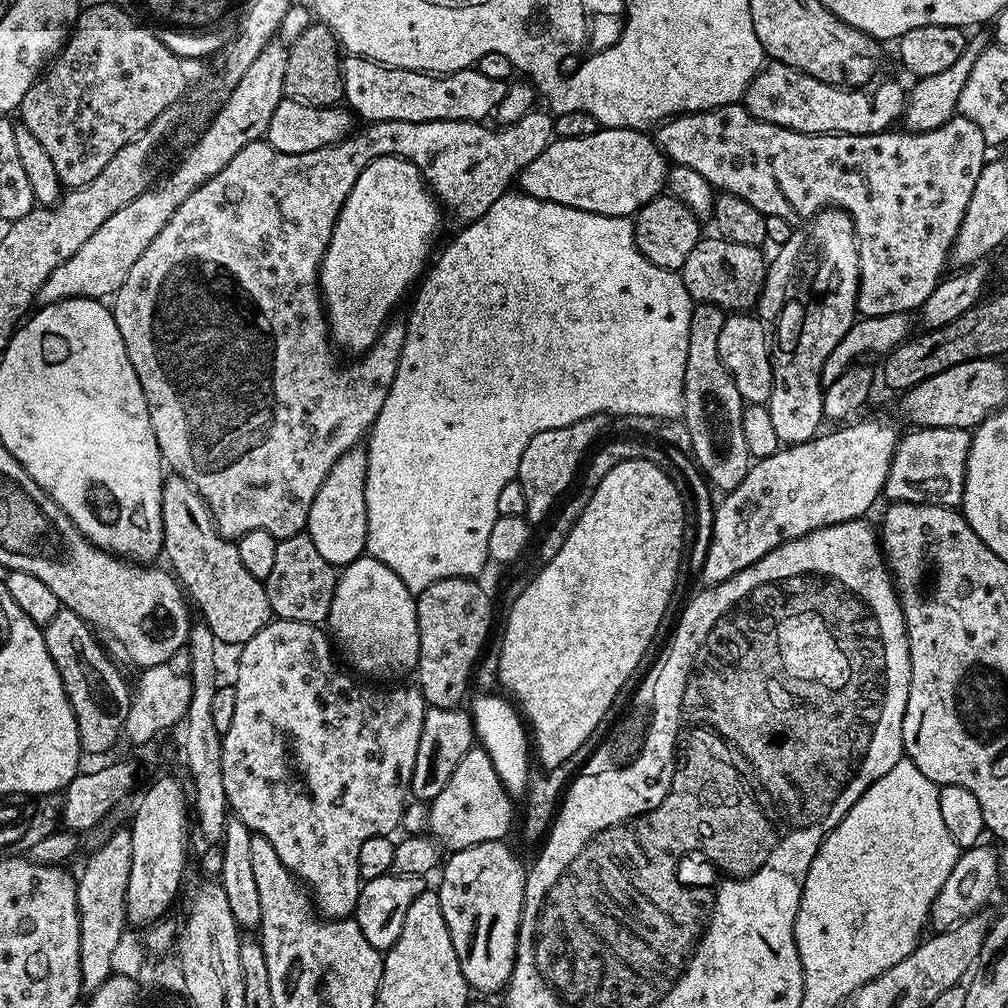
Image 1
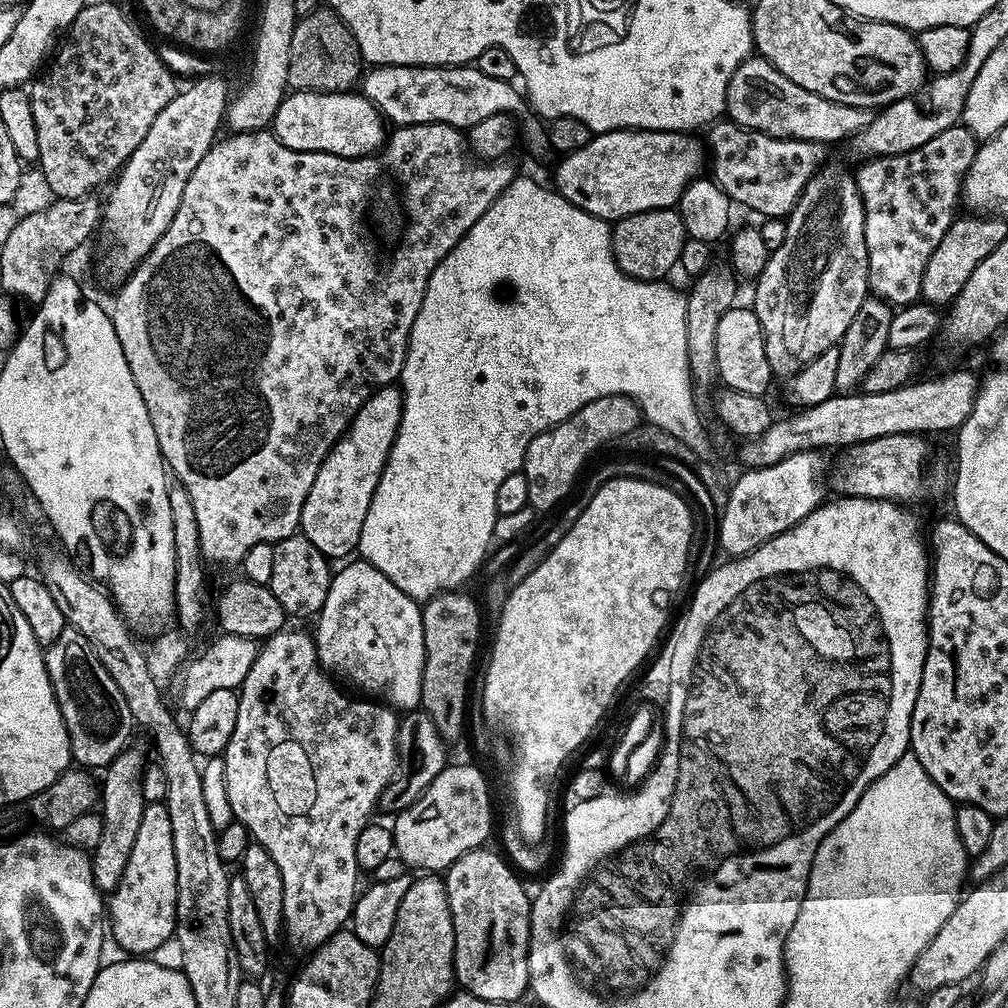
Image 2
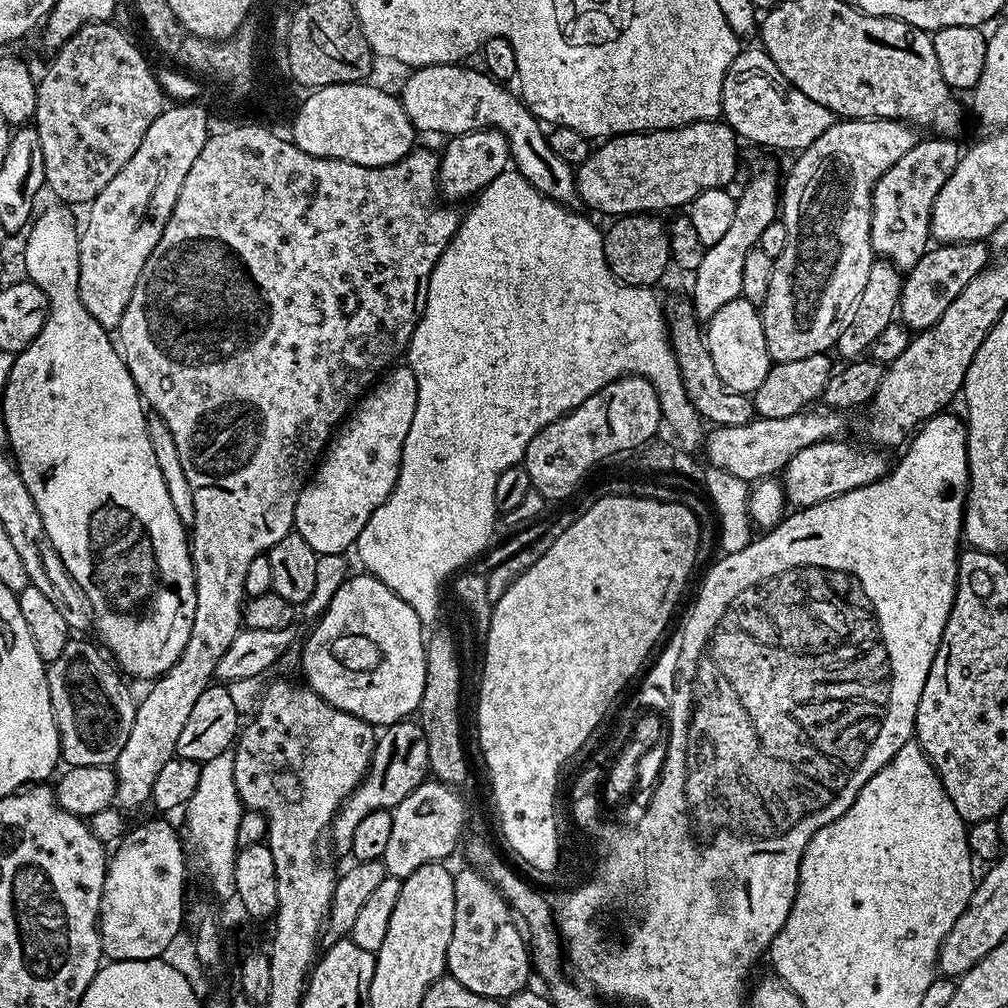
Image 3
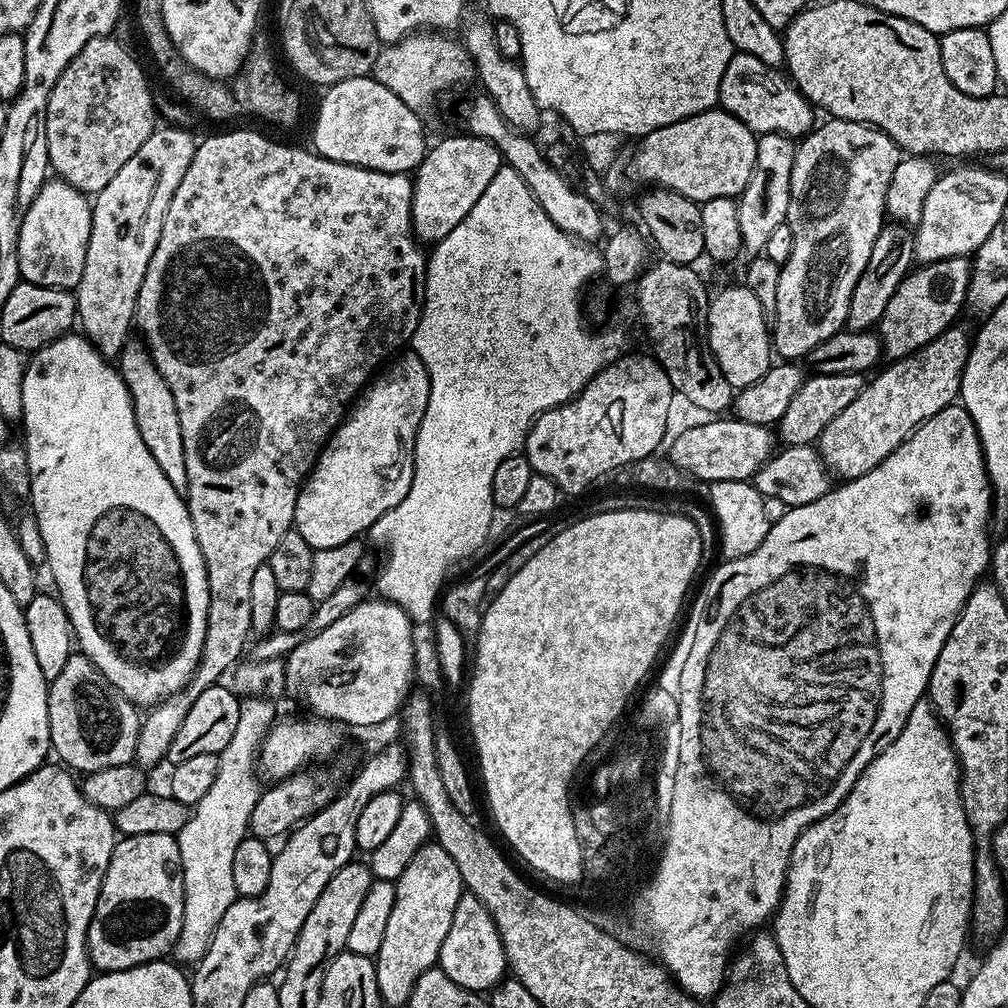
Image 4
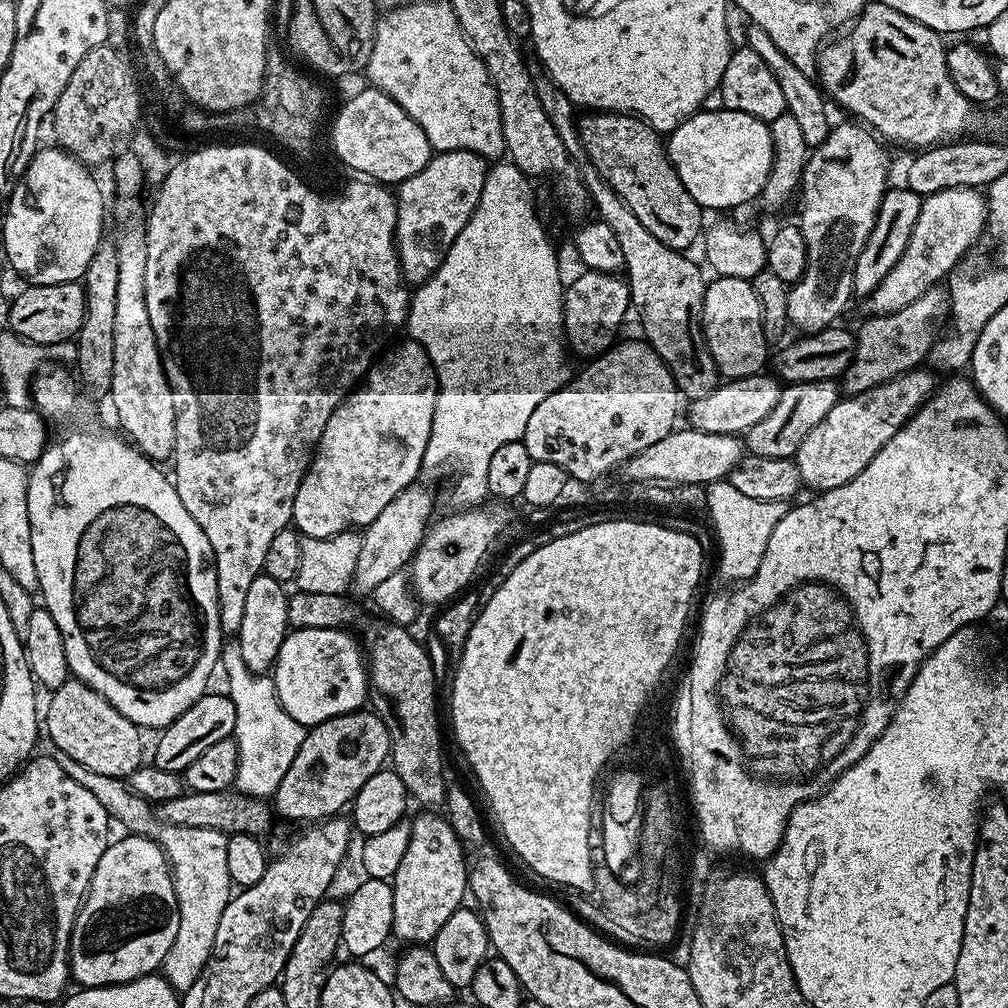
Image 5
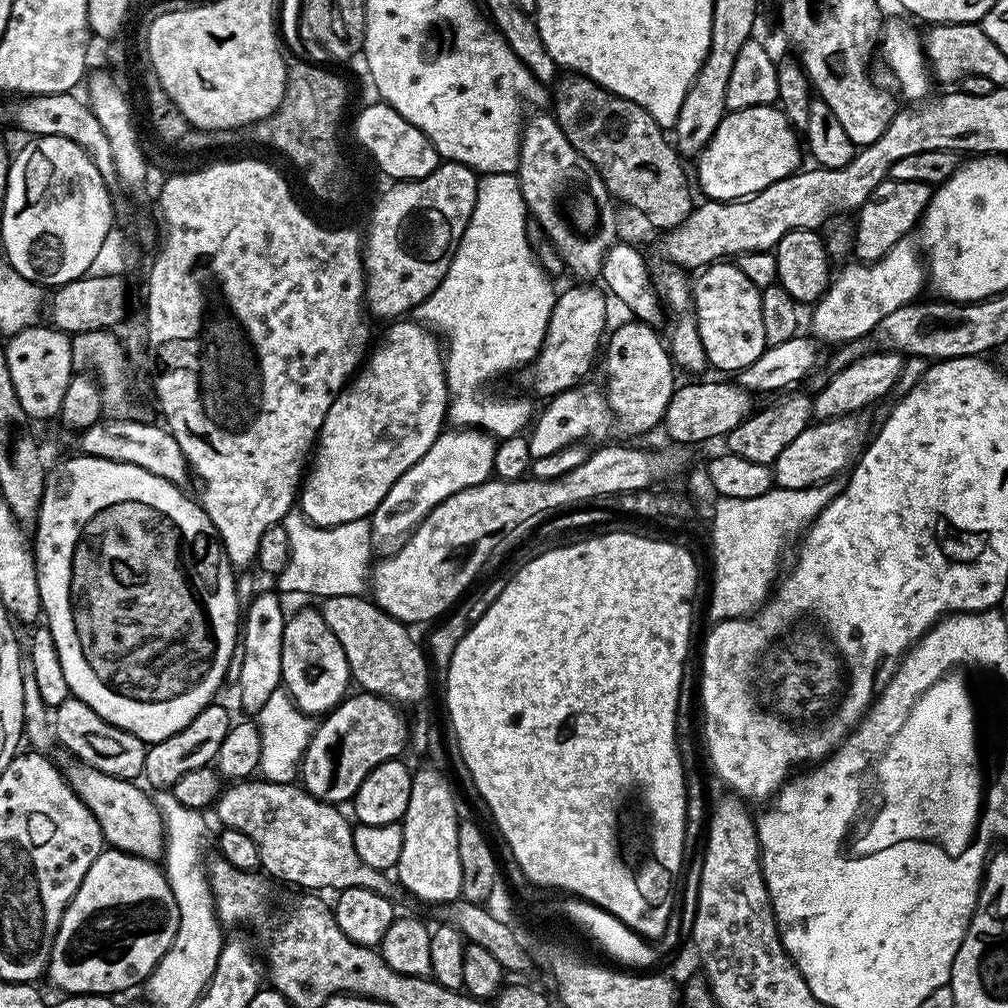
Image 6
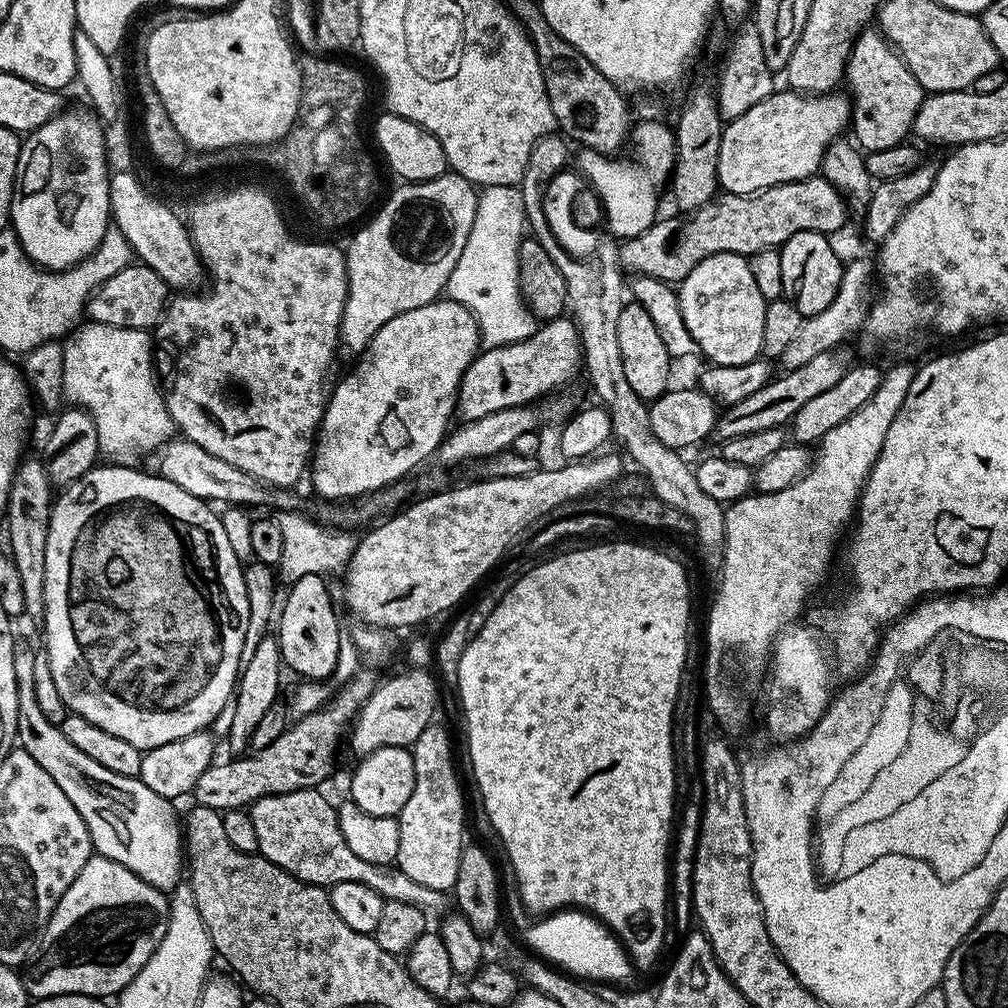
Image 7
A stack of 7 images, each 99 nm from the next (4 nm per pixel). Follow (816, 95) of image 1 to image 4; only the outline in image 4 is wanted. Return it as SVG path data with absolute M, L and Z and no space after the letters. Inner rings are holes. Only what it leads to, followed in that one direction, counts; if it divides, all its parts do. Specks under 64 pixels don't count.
M736 52L730 58L726 74L722 74L719 107L757 134L773 132L803 138L814 127L813 105L796 89L791 79L780 68L771 68L766 66L766 62L758 62L758 58L749 52Z

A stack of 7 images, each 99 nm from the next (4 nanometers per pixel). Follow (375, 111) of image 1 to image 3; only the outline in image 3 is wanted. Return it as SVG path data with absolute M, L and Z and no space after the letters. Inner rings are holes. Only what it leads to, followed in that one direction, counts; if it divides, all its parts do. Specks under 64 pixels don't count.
M463 63L431 64L407 73L409 76L398 91L398 99L417 133L441 132L444 138L451 138L477 132L480 128L497 128L508 139L510 160L515 171L522 173L526 182L546 198L563 204L565 208L575 209L581 199L576 189L573 165L562 162L562 158L550 150L541 121L513 89L512 92L508 89L511 87L495 80L479 67L464 67L468 66Z

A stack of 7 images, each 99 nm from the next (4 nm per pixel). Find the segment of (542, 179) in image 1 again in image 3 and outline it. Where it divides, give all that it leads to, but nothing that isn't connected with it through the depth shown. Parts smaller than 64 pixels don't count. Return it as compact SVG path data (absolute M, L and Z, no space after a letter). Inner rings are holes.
M720 118L660 132L627 132L601 144L601 148L593 147L586 162L575 169L576 189L585 205L605 212L608 218L660 214L663 208L683 209L702 190L728 188L740 164L737 134Z

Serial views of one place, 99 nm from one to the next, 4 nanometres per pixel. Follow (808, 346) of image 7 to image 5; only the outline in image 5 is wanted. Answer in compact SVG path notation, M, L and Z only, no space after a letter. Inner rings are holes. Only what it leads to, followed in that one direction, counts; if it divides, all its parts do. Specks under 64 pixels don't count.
M951 188L950 190L938 190L938 194L930 194L929 196L923 197L920 201L918 222L914 222L914 234L910 234L910 242L906 242L906 250L902 250L902 258L898 258L898 262L894 262L894 270L890 270L890 274L886 274L886 278L882 278L880 285L866 298L866 304L868 304L869 308L867 311L871 315L881 316L882 314L890 314L894 310L902 310L902 306L910 306L910 302L914 302L914 298L922 298L922 294L926 294L926 290L937 287L947 277L948 273L967 257L964 255L967 254L968 247L979 238L980 231L985 231L987 219L988 201L983 191L974 188Z

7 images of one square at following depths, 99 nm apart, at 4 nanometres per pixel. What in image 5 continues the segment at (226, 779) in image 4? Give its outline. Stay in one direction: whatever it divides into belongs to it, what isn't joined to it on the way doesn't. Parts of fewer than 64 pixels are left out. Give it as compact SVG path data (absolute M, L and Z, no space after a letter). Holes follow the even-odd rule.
M239 637L225 639L221 648L220 667L227 674L226 694L234 702L236 731L234 739L238 746L240 765L236 775L235 791L257 798L272 798L279 783L286 775L306 733L305 725L294 722L280 705L276 684L271 675L251 672L242 659ZM52 748L50 755L78 786L86 786L98 802L108 812L113 821L120 820L120 824L132 834L143 834L149 840L156 841L168 857L172 869L172 881L178 902L178 934L174 934L174 946L166 954L162 965L162 975L170 982L170 986L177 993L184 993L202 974L202 970L212 959L214 934L218 934L218 922L222 922L222 910L226 910L229 900L234 895L234 885L230 878L230 870L226 867L226 844L228 836L218 830L209 828L187 828L174 826L160 819L154 814L154 808L149 800L137 795L126 786L119 776L94 774L94 770L86 770L82 762L74 762L70 754Z

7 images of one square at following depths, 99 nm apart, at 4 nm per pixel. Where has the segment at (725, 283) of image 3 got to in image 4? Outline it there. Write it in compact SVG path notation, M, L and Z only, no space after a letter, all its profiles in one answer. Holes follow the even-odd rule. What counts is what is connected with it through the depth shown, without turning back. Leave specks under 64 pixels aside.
M762 132L756 137L754 174L736 200L738 230L742 230L742 252L745 257L761 255L770 233L786 223L790 210L790 174L794 174L797 141L790 136Z

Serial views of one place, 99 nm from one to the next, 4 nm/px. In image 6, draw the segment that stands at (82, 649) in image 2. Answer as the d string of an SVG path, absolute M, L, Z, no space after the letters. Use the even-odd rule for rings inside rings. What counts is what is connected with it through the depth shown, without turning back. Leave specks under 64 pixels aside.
M70 698L54 709L54 736L68 752L73 752L75 759L83 764L89 764L102 774L114 778L139 781L144 775L144 763L148 748L143 740L132 732L122 730L94 714L86 702Z

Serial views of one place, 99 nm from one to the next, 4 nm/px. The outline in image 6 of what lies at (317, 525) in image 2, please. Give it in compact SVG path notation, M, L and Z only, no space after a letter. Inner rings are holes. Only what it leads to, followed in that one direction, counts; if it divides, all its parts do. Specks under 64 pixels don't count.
M412 318L397 319L385 328L388 329L380 345L369 351L362 367L345 384L338 398L334 398L334 406L330 406L326 422L322 422L310 467L302 480L298 493L299 511L312 524L323 528L369 519L378 502L386 498L386 490L390 490L390 486L394 486L394 482L398 482L398 478L402 478L402 474L406 474L406 470L434 446L446 428L448 383L441 341Z

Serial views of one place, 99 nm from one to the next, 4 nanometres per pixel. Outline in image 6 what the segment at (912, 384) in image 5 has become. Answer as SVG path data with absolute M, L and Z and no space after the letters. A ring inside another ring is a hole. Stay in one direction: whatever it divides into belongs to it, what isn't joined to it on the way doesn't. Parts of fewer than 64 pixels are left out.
M851 412L833 420L816 420L808 425L782 454L770 465L775 487L786 490L812 488L816 484L827 484L837 479L836 475L847 473L860 458L869 439L868 420L865 413Z

